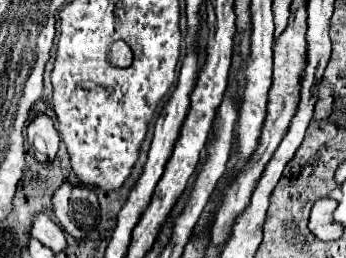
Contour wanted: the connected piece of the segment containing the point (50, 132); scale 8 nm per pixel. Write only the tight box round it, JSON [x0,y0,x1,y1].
[27,114,59,162]

